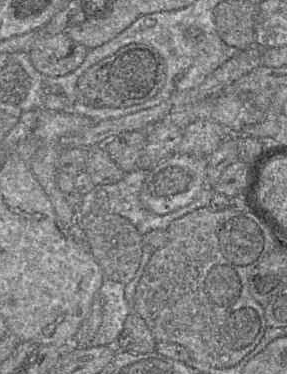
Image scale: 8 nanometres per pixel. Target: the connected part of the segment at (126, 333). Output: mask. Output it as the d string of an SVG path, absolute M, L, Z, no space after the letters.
M132 312L126 318L115 347L130 353L150 353L155 351L156 340L145 321Z

